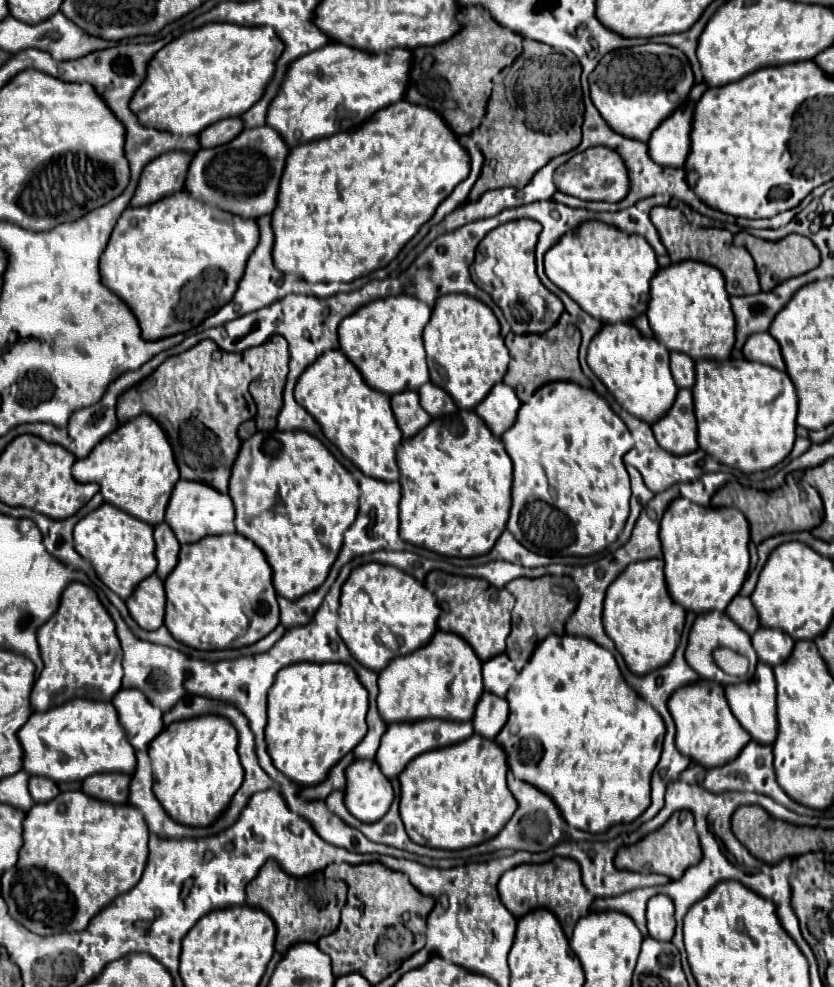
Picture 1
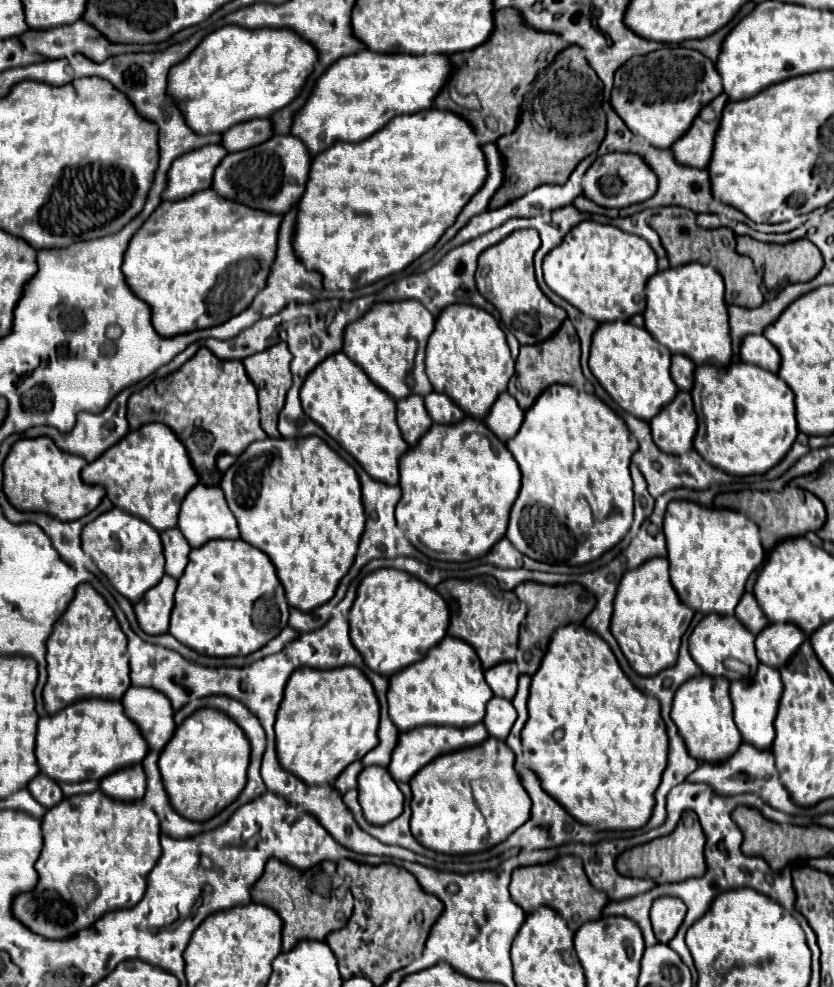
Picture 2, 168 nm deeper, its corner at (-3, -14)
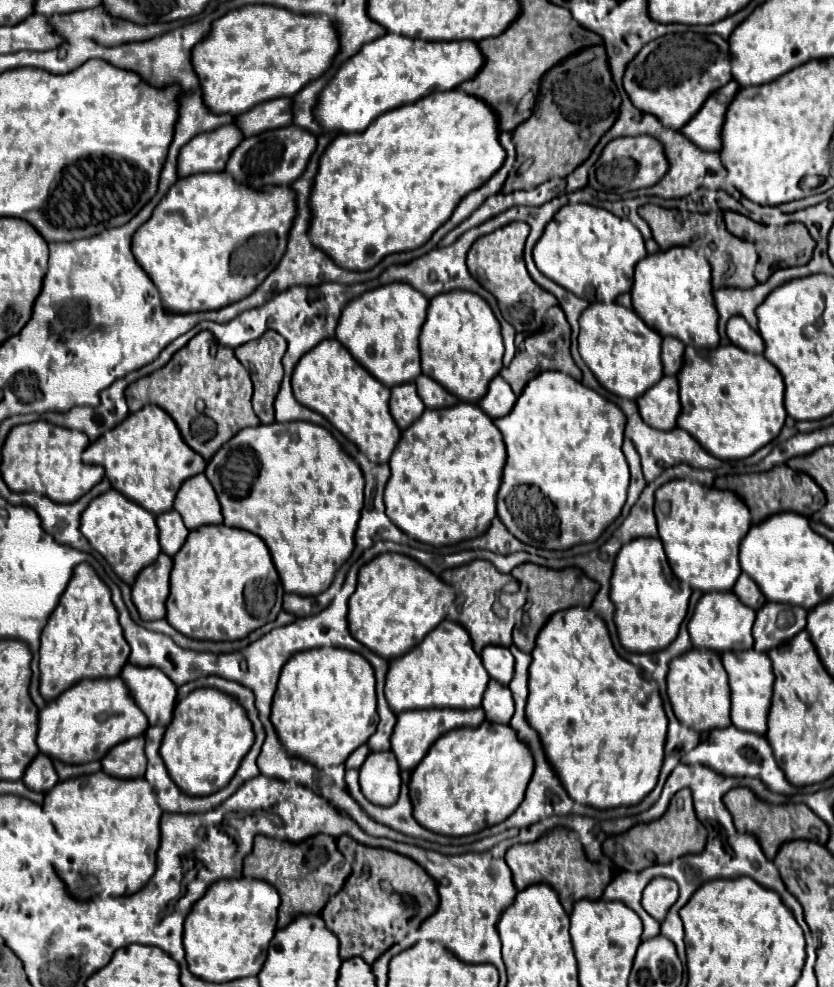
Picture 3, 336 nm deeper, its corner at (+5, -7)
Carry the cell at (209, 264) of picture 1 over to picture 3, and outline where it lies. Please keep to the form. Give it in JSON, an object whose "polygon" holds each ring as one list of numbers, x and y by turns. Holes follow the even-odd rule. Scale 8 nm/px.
{"polygon":[[218,172,218,174,194,174,188,178,180,178,170,190,168,194,158,202,158,206,154,208,152,216,148,222,144,222,134,238,132,238,132,254,136,258,136,262,140,264,140,268,148,274,148,278,154,282,154,286,160,292,162,304,168,312,174,314,192,314,192,312,208,312,208,310,220,310,228,304,234,304,242,298,246,298,248,294,252,294,252,290,278,266,284,250,286,250,286,240,288,240,288,230,292,226,292,220,296,216,296,204,294,204,294,192,292,188,268,188,268,192,252,192,252,188,244,188,240,184,236,184,226,172]]}

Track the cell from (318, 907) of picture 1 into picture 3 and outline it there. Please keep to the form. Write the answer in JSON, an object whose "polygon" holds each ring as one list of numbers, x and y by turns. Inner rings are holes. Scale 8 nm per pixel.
{"polygon":[[324,834,312,836,304,844,292,844,292,842,280,842,280,840,274,840,274,838,266,838,266,836,256,836,254,850,244,858,244,872,242,872,242,876,264,880,270,886,278,888,278,894,282,898,282,904,280,904,282,910,278,910,278,924,276,924,276,928,280,930,280,928,286,928,296,916,320,914,322,912,322,908,326,906,326,902,330,898,326,888,330,888,336,872,350,872,350,864,346,864,344,856,336,850,336,840,332,836,324,836]]}

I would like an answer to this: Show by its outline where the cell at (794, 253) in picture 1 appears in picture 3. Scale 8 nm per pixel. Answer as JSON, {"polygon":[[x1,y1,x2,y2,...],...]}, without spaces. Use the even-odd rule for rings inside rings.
{"polygon":[[724,212,724,222,726,222,726,228,728,232,732,232,734,236,742,236,742,238,748,238,756,250,758,250,758,266,756,266,756,280,758,282,766,282,768,276,778,270,778,268,792,268,792,266,804,266,810,262,812,258,812,250,814,250,814,240,810,238,808,230,804,224,786,224,782,228,770,228,770,226,760,226,752,220,748,220,746,216,742,214,736,214,736,212]]}

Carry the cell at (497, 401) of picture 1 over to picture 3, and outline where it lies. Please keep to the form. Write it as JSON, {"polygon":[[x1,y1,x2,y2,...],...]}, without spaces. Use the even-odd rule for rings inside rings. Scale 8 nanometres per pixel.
{"polygon":[[496,376,490,382,490,388,486,392,486,396,480,400,480,408,492,418,502,418,506,414,512,412,516,404,516,396,512,392,512,388,502,380,502,376]]}

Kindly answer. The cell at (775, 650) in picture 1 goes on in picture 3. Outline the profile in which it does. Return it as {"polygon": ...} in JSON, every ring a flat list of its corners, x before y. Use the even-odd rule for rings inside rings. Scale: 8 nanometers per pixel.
{"polygon":[[766,602,764,608,756,612,756,622,752,628,754,650,768,652,796,636,806,628,808,612,800,608,792,608,788,604,772,604]]}

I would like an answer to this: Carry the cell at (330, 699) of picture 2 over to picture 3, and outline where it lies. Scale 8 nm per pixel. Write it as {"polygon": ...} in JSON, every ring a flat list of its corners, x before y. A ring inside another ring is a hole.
{"polygon":[[342,648,308,650,294,654,282,668,272,702,272,724,280,744,294,758,320,768,344,760,376,732,374,670,356,652]]}

